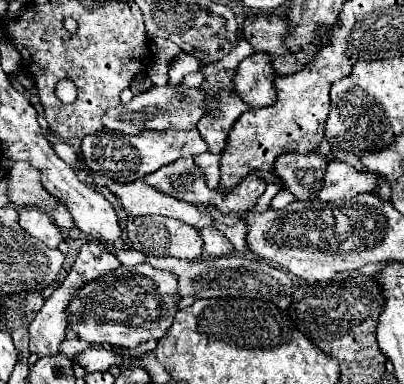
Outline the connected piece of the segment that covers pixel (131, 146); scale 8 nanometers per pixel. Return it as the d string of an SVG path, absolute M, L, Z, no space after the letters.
M103 129L91 137L85 137L81 143L81 157L87 163L87 167L93 173L99 173L103 177L111 177L113 181L119 181L119 183L137 181L137 179L157 171L159 167L169 165L181 157L199 155L199 153L207 151L209 151L209 147L199 137L197 129L143 131L139 135L121 135L121 133L111 133L107 129Z

